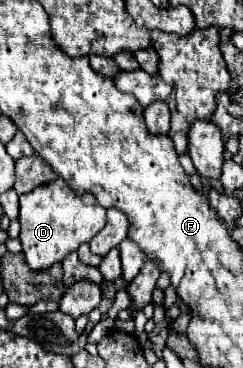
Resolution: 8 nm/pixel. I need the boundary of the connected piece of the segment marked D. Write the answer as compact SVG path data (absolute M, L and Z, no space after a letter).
M58 178L36 190L20 196L20 242L24 260L32 270L48 270L52 264L62 262L64 256L78 250L80 244L90 242L96 232L106 224L106 210L86 194L84 198L72 194L70 186Z

